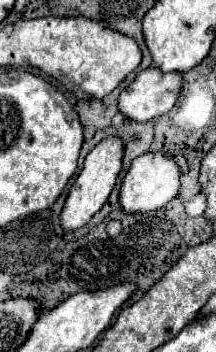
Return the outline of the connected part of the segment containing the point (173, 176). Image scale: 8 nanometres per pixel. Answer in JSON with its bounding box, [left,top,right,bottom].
[120,152,180,214]

